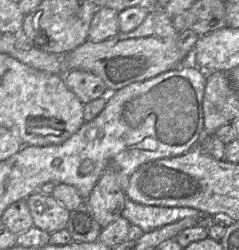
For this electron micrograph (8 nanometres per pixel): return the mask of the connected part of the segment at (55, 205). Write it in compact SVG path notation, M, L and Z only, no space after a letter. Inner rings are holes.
M33 193L26 202L32 215L33 226L49 234L67 228L70 211L52 195Z

